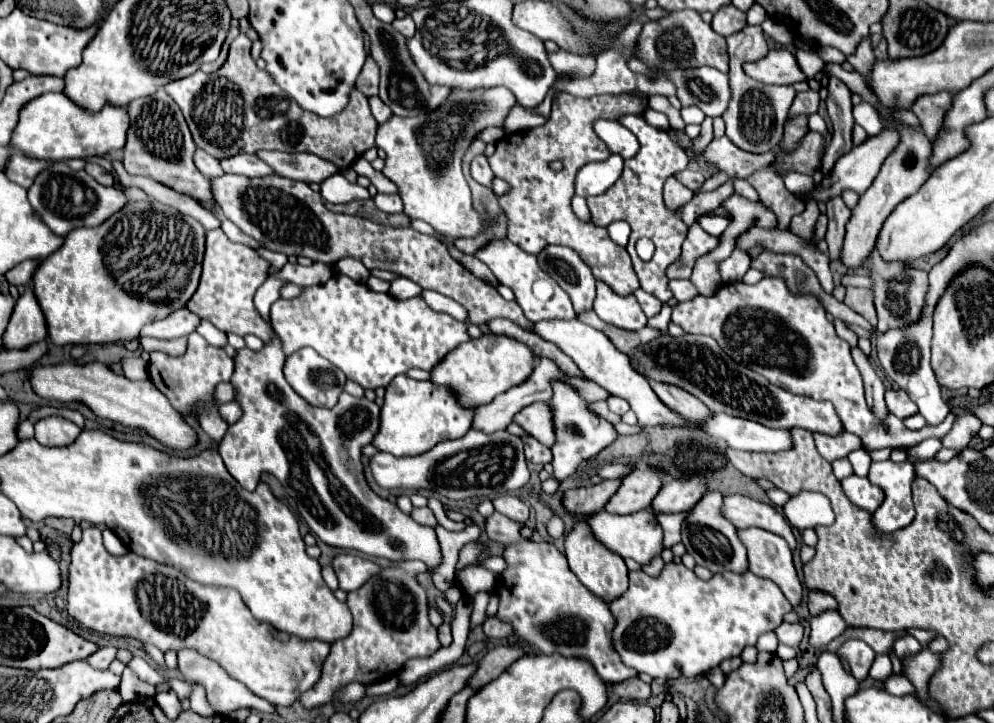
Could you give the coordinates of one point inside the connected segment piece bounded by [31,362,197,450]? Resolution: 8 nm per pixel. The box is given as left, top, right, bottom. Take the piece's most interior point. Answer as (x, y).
(136, 404)

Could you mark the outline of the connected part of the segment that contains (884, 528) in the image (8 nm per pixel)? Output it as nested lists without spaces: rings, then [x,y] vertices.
[[[891,460],[873,462],[869,470],[869,480],[877,484],[885,492],[883,504],[873,512],[873,524],[881,532],[891,532],[905,528],[913,516],[913,500],[911,500],[911,482],[915,470],[909,462],[893,464]]]

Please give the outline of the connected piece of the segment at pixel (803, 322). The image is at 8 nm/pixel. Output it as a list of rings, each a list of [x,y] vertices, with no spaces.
[[[767,276],[753,286],[743,282],[725,284],[709,298],[695,296],[693,300],[679,302],[673,306],[671,322],[681,326],[687,334],[715,338],[733,360],[753,368],[771,384],[791,394],[829,400],[841,416],[843,428],[857,434],[865,448],[909,448],[927,438],[945,436],[957,420],[957,414],[949,412],[941,424],[933,428],[925,426],[917,432],[905,428],[903,420],[893,414],[881,424],[865,404],[861,372],[857,372],[857,364],[853,364],[849,344],[837,336],[819,300],[807,294],[793,296],[781,278]]]

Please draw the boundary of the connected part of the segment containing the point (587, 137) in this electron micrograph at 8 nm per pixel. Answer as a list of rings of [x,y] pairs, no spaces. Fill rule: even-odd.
[[[559,92],[553,98],[553,110],[551,110],[551,118],[547,120],[547,124],[537,126],[537,128],[529,128],[523,132],[515,132],[515,134],[507,134],[497,142],[497,150],[495,154],[489,158],[491,170],[497,178],[505,180],[509,184],[509,192],[505,192],[503,196],[499,196],[499,204],[505,210],[507,218],[509,218],[509,228],[507,228],[507,238],[517,244],[521,250],[529,252],[529,254],[539,254],[543,246],[547,244],[565,244],[573,250],[579,252],[579,256],[593,268],[593,274],[597,280],[609,284],[609,288],[613,288],[613,292],[617,292],[619,296],[629,296],[639,288],[639,280],[637,274],[633,272],[633,264],[631,258],[627,254],[627,250],[619,244],[615,244],[605,228],[587,224],[583,220],[579,220],[571,208],[571,198],[573,198],[573,184],[575,184],[575,176],[577,172],[587,164],[587,162],[601,162],[607,160],[611,156],[609,148],[605,148],[605,144],[601,144],[601,138],[593,132],[593,120],[619,120],[623,114],[635,114],[641,116],[645,110],[645,102],[643,98],[635,96],[635,94],[621,94],[621,96],[593,96],[593,98],[575,98],[569,96],[567,92]],[[559,160],[563,164],[561,172],[551,170],[551,162]]]

